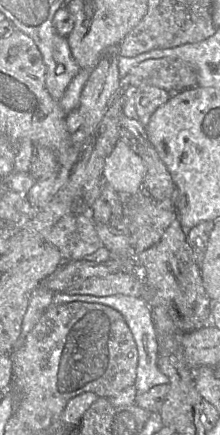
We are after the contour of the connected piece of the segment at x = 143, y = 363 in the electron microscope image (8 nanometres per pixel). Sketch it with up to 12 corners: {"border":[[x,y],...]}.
{"border":[[55,293],[53,304],[103,304],[121,313],[137,346],[138,395],[169,383],[145,299]]}

